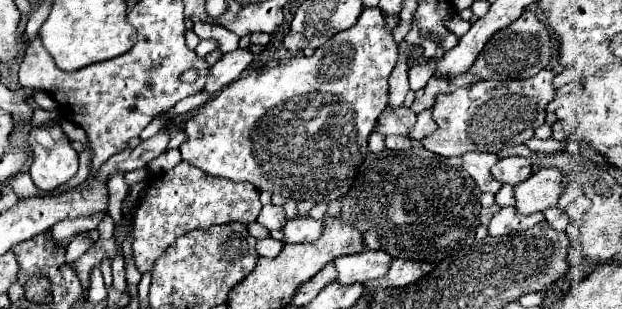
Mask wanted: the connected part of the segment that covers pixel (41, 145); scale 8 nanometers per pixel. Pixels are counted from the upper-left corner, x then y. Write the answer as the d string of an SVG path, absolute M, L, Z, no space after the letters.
M42 125L30 131L30 175L40 191L54 191L78 171L78 153L60 125Z

